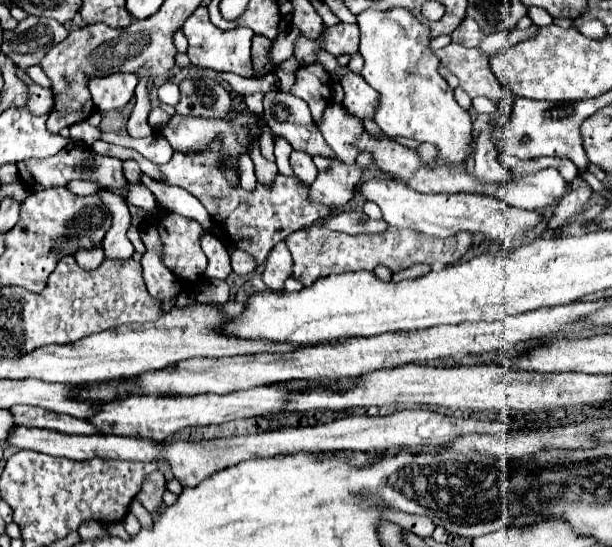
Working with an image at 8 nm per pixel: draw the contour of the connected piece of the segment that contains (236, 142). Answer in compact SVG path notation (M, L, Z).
M233 97L233 103L231 103L231 113L223 119L205 119L205 117L185 117L185 115L173 115L167 123L163 123L161 127L157 127L157 133L163 135L169 145L173 147L173 151L181 151L181 153L203 153L207 151L207 147L213 143L213 141L221 141L223 143L223 149L221 149L221 155L225 155L225 159L231 161L231 169L225 171L227 175L227 181L231 187L237 187L239 183L239 155L241 153L249 153L249 143L251 139L259 141L261 139L261 125L267 125L263 117L255 115L253 111L249 111L247 103L241 99L237 101Z

